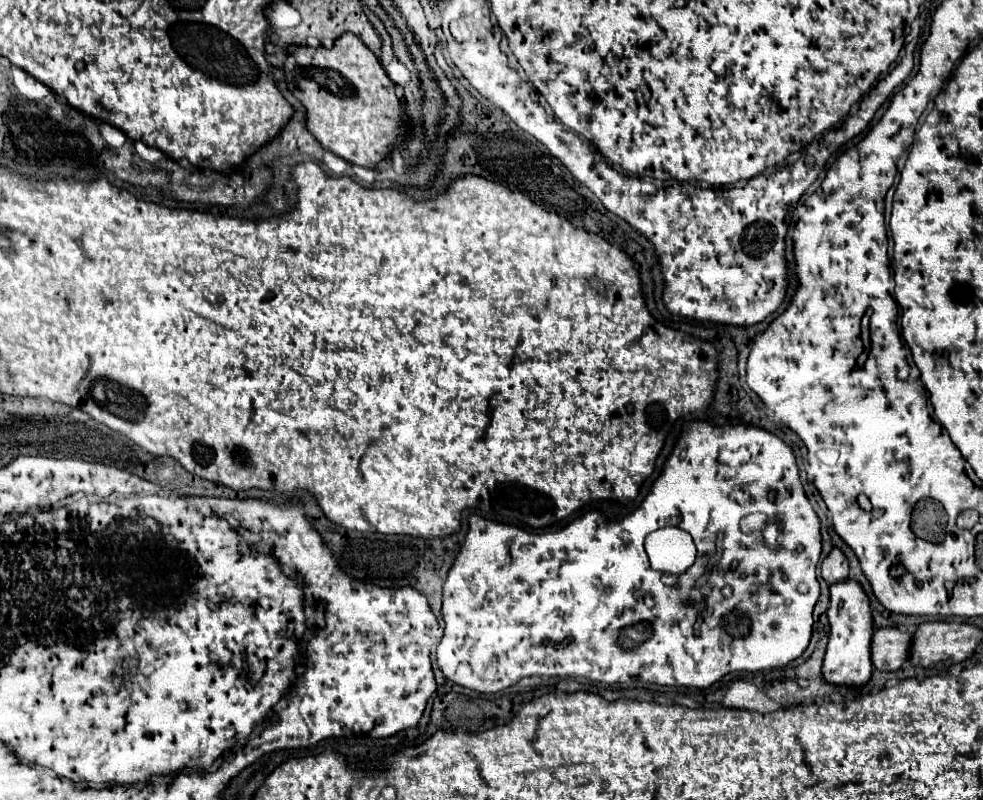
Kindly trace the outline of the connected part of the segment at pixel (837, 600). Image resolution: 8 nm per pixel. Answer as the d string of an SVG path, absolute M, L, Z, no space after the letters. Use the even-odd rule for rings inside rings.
M844 580L830 586L830 640L822 664L822 678L834 686L864 686L872 676L870 638L874 634L870 602L856 580Z

